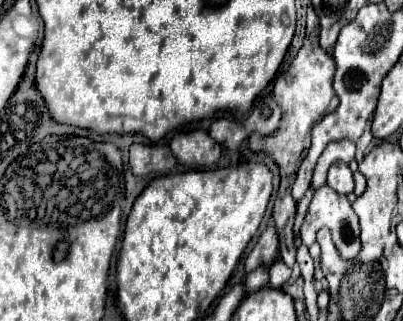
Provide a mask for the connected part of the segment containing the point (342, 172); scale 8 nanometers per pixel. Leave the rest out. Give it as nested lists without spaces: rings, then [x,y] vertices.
[[[336,161],[330,165],[328,169],[328,177],[326,177],[326,185],[332,187],[336,193],[340,195],[348,195],[350,191],[354,191],[354,179],[352,179],[352,171],[344,161]]]

